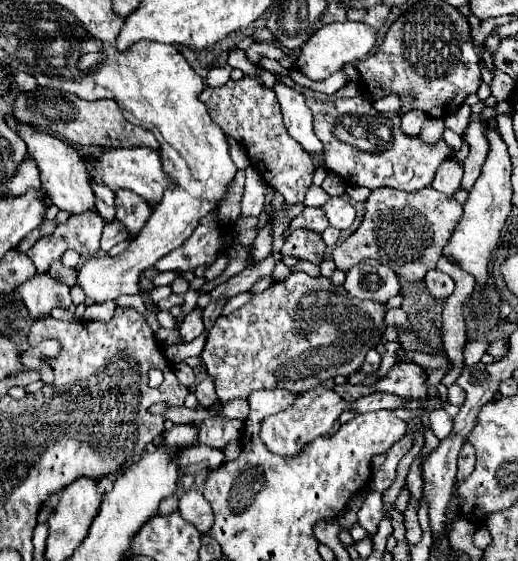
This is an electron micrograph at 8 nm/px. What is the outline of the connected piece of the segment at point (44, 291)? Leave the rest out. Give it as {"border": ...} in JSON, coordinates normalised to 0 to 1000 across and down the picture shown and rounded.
{"border":[[[68,488],[60,499],[41,506],[33,513],[33,520],[41,524],[41,535],[52,545],[60,570],[95,563],[98,553],[110,545],[118,545],[118,549],[137,545],[133,510],[106,503],[91,488]]]}

